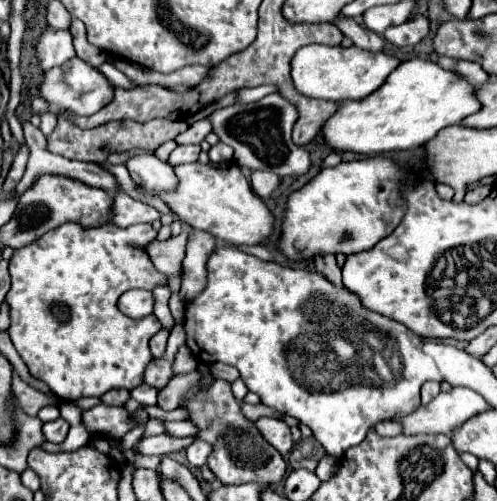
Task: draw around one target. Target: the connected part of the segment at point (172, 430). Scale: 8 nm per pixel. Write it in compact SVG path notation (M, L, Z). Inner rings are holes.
M191 420L167 422L165 428L167 428L167 434L171 434L171 436L195 436L197 434L197 426L193 426Z

